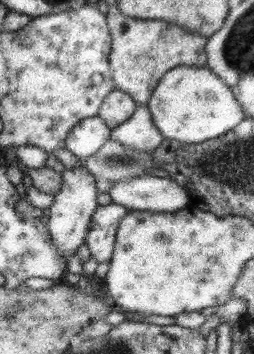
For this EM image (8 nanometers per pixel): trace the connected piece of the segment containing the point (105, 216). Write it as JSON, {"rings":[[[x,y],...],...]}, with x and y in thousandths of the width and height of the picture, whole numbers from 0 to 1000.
{"rings":[[[433,573],[390,579],[358,610],[362,624],[350,655],[343,655],[339,695],[386,746],[437,737],[461,644],[469,644],[476,616],[500,599],[504,588],[476,576]]]}

